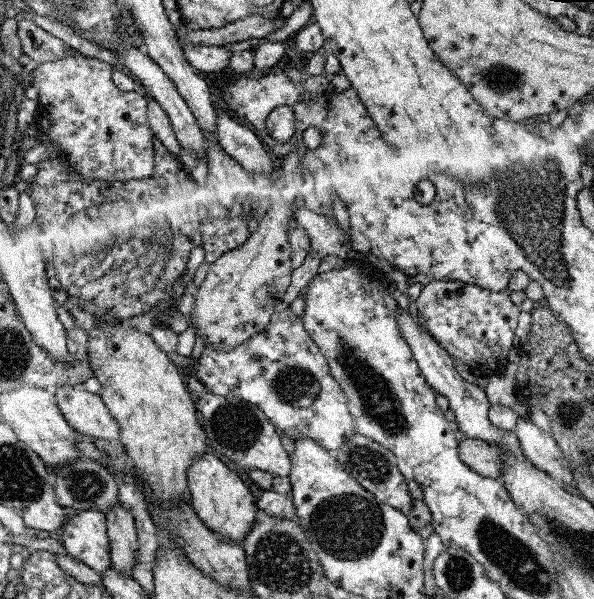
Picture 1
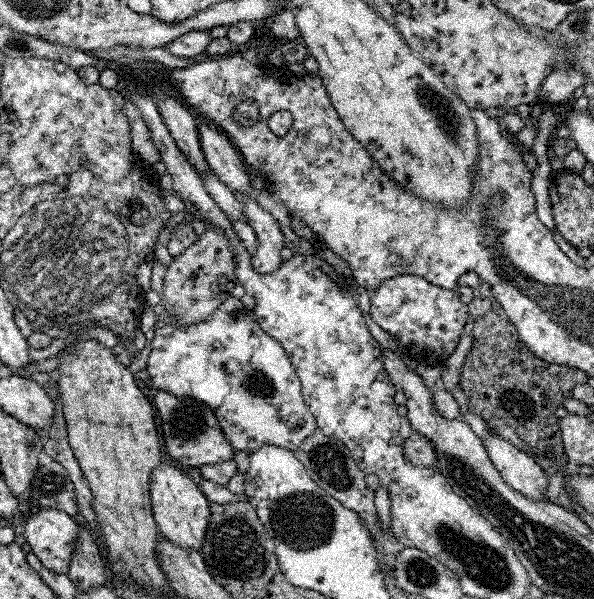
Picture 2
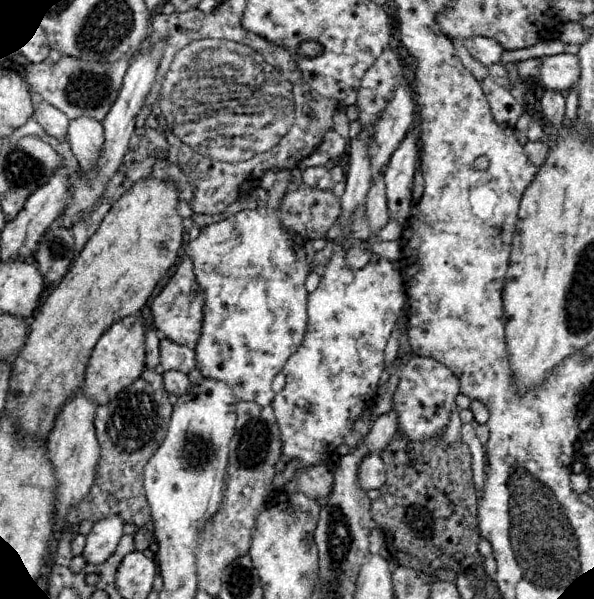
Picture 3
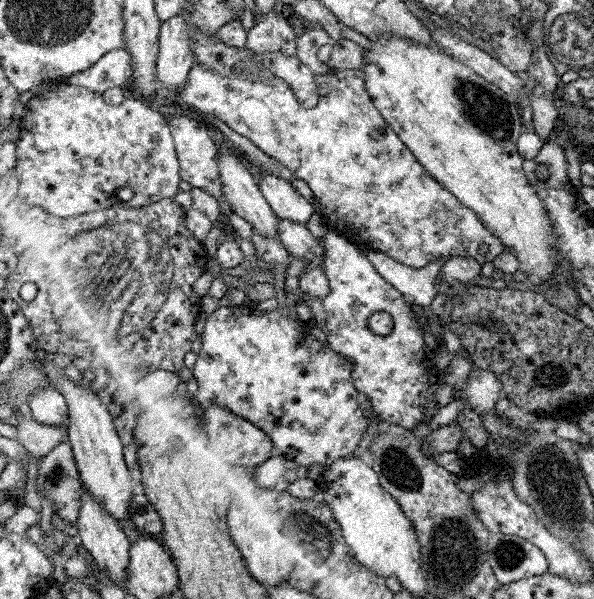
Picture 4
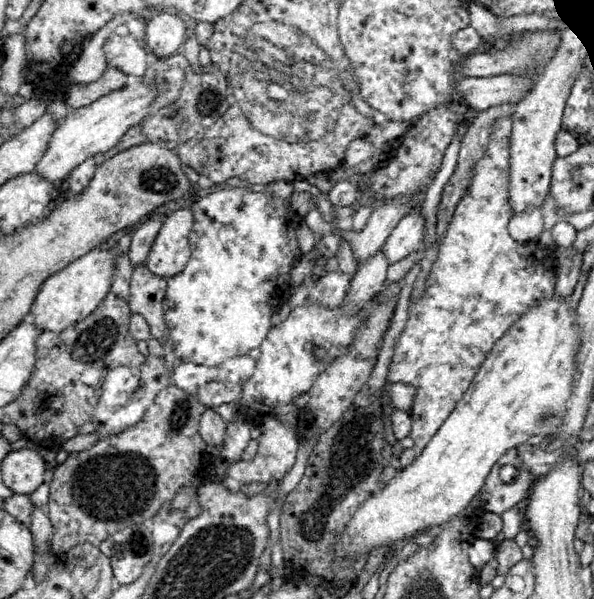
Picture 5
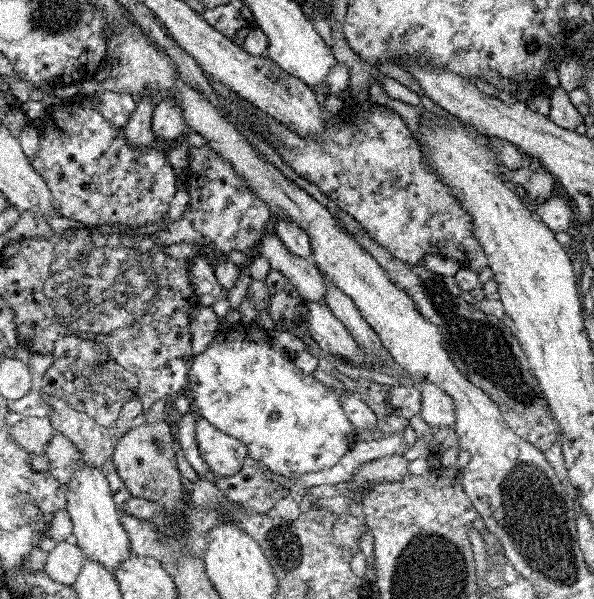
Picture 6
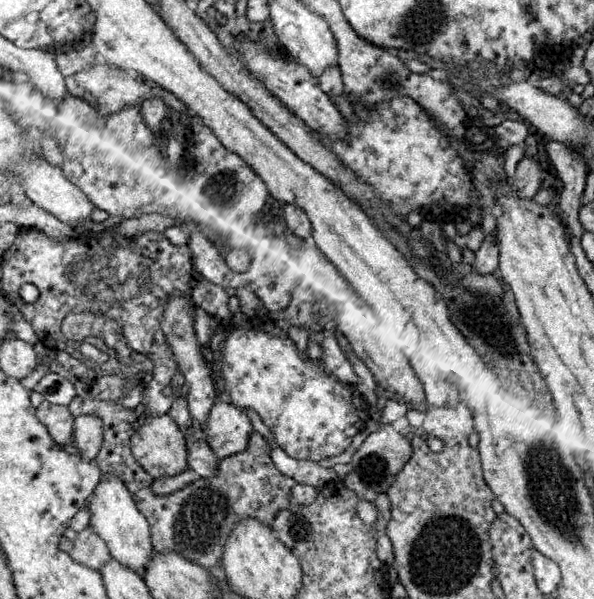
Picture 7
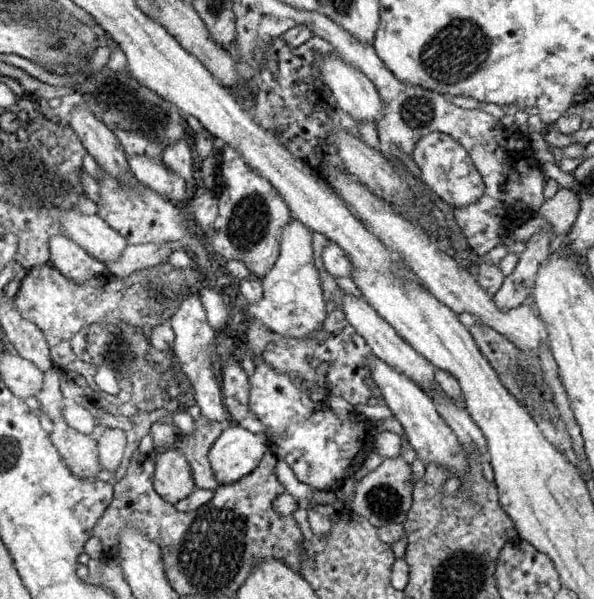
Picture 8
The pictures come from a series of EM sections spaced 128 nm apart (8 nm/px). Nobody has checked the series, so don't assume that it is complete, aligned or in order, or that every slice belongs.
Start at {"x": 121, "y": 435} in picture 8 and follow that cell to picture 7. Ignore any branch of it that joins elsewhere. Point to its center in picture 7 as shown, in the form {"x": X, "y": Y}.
{"x": 89, "y": 433}

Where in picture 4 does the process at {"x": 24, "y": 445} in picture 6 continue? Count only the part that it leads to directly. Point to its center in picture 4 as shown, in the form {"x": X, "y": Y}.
{"x": 41, "y": 440}

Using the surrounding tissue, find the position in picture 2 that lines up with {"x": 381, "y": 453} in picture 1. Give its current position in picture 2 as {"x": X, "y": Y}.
{"x": 331, "y": 447}

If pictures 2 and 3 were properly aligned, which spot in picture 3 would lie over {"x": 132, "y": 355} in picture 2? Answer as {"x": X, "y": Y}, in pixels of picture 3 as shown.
{"x": 199, "y": 210}

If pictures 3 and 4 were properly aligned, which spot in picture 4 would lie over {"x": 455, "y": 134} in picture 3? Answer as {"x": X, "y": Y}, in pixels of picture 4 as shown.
{"x": 269, "y": 114}

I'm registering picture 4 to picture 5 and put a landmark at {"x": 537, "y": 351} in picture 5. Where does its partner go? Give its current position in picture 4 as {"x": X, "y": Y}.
{"x": 434, "y": 110}

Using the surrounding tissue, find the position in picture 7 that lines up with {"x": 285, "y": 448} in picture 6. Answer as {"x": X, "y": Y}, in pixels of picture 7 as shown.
{"x": 299, "y": 428}

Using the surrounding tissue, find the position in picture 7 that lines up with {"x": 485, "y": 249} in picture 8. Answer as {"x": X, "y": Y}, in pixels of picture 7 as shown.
{"x": 457, "y": 216}

